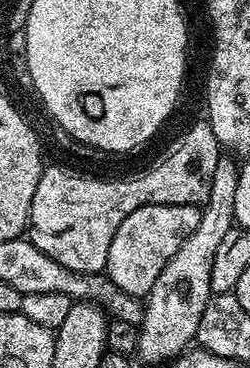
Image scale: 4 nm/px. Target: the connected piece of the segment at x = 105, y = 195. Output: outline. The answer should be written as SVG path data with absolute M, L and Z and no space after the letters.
M207 123L201 125L193 125L181 137L182 145L179 144L172 150L170 159L163 167L160 167L156 172L149 173L148 176L141 177L141 180L124 180L118 181L100 181L97 177L80 177L77 173L68 173L65 169L60 169L59 166L53 165L42 168L41 178L39 179L39 187L35 189L35 199L31 201L31 211L29 212L29 223L27 226L28 240L33 242L35 247L39 247L39 251L43 251L43 255L49 255L51 259L55 259L55 263L61 263L63 267L67 267L76 273L100 273L105 268L107 263L107 251L111 251L111 239L115 239L115 231L119 231L119 223L123 223L123 219L127 219L127 215L131 215L131 211L135 211L144 205L195 205L198 207L204 206L209 200L209 188L212 185L212 177L215 175L216 161L220 159L223 150L218 145L217 140L211 127Z

